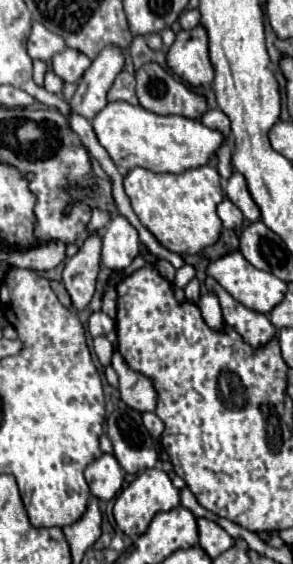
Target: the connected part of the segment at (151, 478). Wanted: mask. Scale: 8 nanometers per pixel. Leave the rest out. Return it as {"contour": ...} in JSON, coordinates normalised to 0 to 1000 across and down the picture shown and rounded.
{"contour":[[[512,830],[491,833],[464,844],[464,851],[451,858],[437,858],[403,879],[396,879],[396,894],[389,894],[389,922],[396,933],[444,954],[471,954],[505,940],[512,922],[526,918],[526,911],[539,908],[567,908],[614,897],[614,869],[587,862],[587,851],[573,848],[573,840],[560,833],[539,830]]]}

